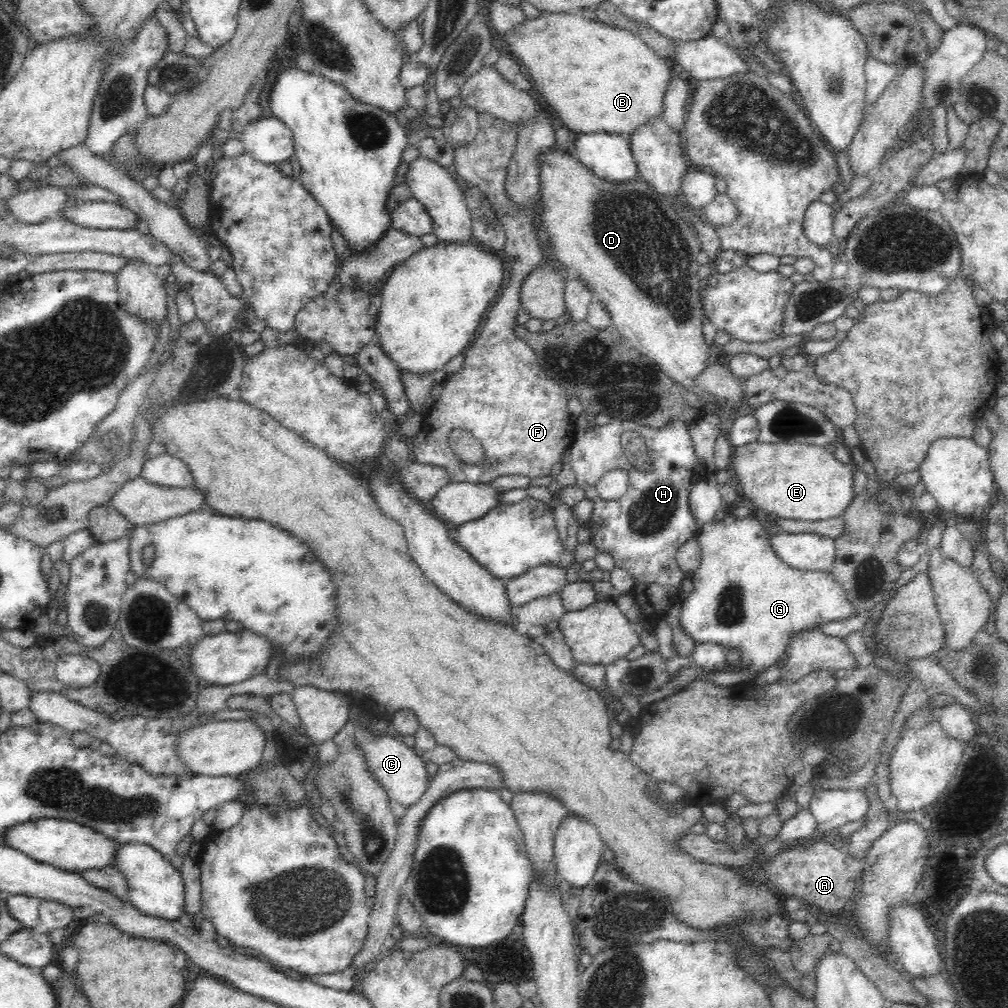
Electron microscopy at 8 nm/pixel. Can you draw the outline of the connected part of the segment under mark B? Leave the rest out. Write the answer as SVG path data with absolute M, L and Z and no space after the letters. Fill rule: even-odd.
M538 9L536 16L524 16L522 24L499 34L508 54L516 57L534 83L540 100L554 108L564 124L574 132L612 132L628 137L638 126L663 116L662 102L671 80L671 63L655 53L638 35L625 28L608 26L569 12L548 12Z

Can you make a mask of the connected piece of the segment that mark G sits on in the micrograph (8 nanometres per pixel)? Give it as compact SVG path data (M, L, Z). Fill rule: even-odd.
M729 513L721 523L710 522L696 535L702 546L701 562L693 577L692 592L680 601L680 627L697 644L714 642L727 649L739 648L741 668L749 672L762 672L776 664L784 655L790 636L794 632L814 628L832 620L858 616L845 590L836 582L831 571L803 571L794 569L776 557L768 532L756 513L738 520Z

